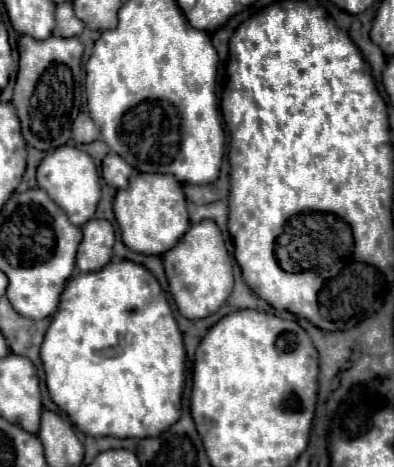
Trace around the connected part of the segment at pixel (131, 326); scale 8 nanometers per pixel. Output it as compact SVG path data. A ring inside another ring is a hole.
M113 260L97 272L73 276L61 294L59 310L45 332L41 360L51 400L89 436L157 438L181 416L185 346L169 300L157 278L141 264Z

